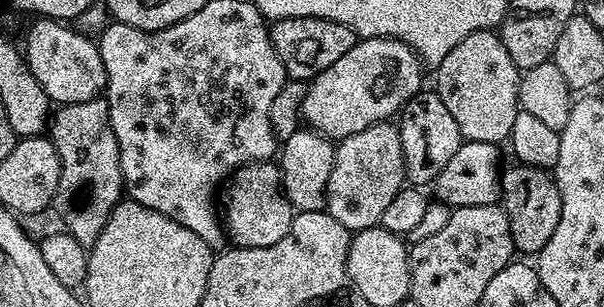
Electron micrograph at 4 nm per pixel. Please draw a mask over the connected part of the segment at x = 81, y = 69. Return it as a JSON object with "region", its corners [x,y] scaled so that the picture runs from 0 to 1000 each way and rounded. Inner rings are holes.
{"region":[[[63,55],[55,68],[58,75],[43,114],[43,153],[40,140],[43,208],[53,251],[66,264],[73,303],[79,303],[84,339],[131,336],[164,319],[175,290],[175,228],[172,199],[166,199],[161,137],[147,111],[121,101],[116,91],[121,85],[94,62]]]}

